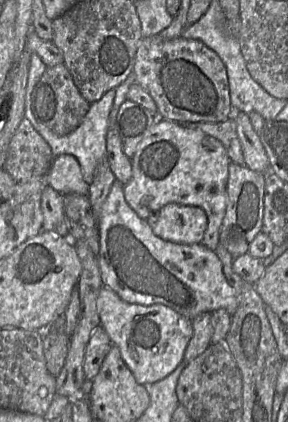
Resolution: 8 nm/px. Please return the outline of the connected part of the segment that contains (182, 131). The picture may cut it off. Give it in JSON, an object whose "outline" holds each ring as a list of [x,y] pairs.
{"outline":[[[160,117],[140,141],[132,158],[132,177],[124,185],[125,200],[144,220],[168,203],[202,208],[208,225],[201,244],[214,251],[226,212],[230,163],[227,150],[218,139]]]}

